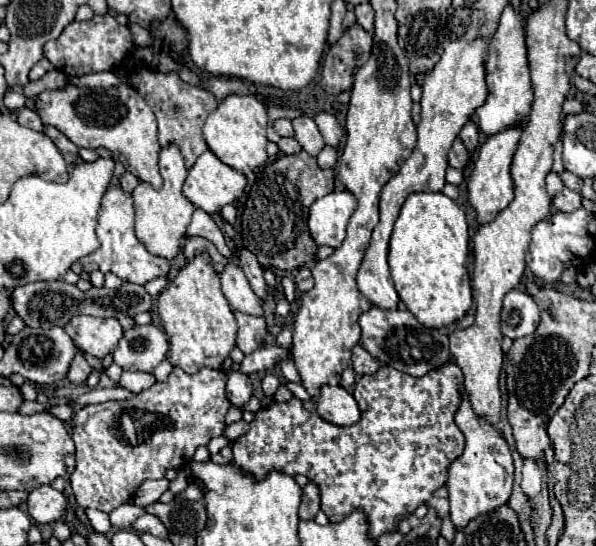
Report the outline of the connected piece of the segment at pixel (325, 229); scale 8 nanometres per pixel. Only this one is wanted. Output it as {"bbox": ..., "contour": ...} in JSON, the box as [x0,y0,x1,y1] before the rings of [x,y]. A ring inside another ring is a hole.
{"bbox":[309,189,355,249],"contour":[[[345,189],[317,199],[309,211],[309,231],[315,243],[337,249],[345,239],[345,227],[355,207],[355,195]]]}

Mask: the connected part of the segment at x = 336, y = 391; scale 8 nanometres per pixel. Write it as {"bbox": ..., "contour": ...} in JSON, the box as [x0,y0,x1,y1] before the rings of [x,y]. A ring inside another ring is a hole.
{"bbox":[317,385,361,425],"contour":[[[323,385],[317,399],[317,413],[333,425],[353,425],[361,419],[357,401],[343,387]]]}

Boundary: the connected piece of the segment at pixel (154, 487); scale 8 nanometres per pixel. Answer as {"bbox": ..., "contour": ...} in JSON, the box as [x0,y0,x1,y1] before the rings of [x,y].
{"bbox":[133,479,169,505],"contour":[[[167,479],[143,481],[141,487],[137,489],[133,501],[135,501],[135,505],[151,505],[151,503],[155,503],[161,497],[163,491],[167,491],[167,487],[169,487],[169,481]]]}

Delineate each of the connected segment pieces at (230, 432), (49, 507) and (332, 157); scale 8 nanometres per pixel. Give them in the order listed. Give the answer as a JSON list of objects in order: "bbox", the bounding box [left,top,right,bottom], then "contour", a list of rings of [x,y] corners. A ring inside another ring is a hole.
[{"bbox":[225,421,249,441],"contour":[[[239,421],[239,423],[231,423],[231,425],[227,425],[227,429],[225,429],[225,437],[229,439],[229,441],[235,441],[237,437],[241,437],[241,435],[245,435],[249,431],[249,425],[245,423],[245,421]]]},{"bbox":[27,485,67,523],"contour":[[[41,485],[41,487],[33,489],[27,499],[29,515],[37,523],[57,521],[65,513],[65,507],[67,507],[67,501],[65,501],[63,493],[59,493],[51,485]]]},{"bbox":[317,147,337,169],"contour":[[[323,147],[323,151],[317,155],[317,163],[321,169],[333,169],[337,165],[337,151],[333,147]]]}]

